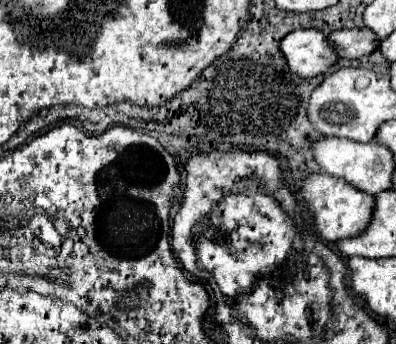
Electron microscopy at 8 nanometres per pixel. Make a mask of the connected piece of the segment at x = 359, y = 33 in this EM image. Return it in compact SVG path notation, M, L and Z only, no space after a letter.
M342 28L328 38L340 58L364 58L380 46L380 40L370 28Z

